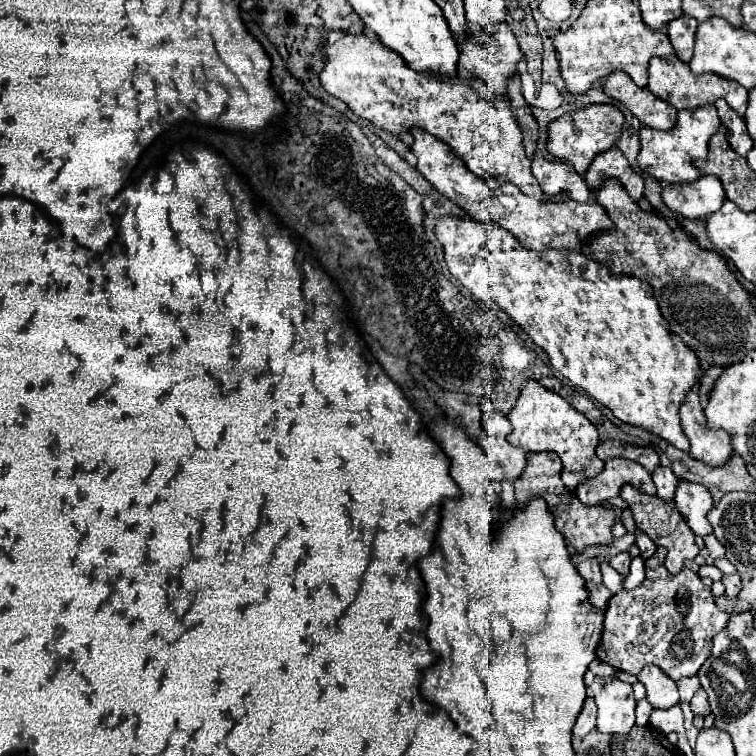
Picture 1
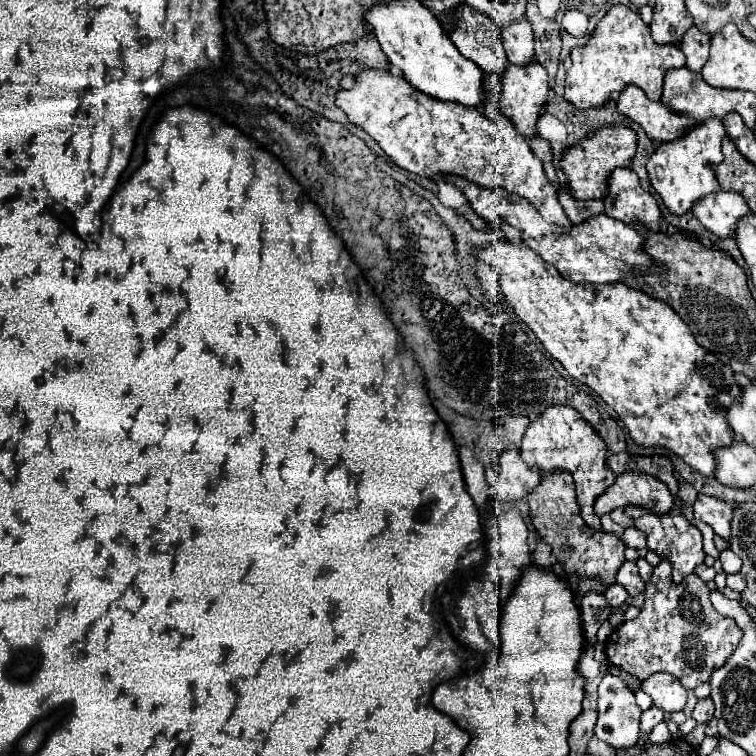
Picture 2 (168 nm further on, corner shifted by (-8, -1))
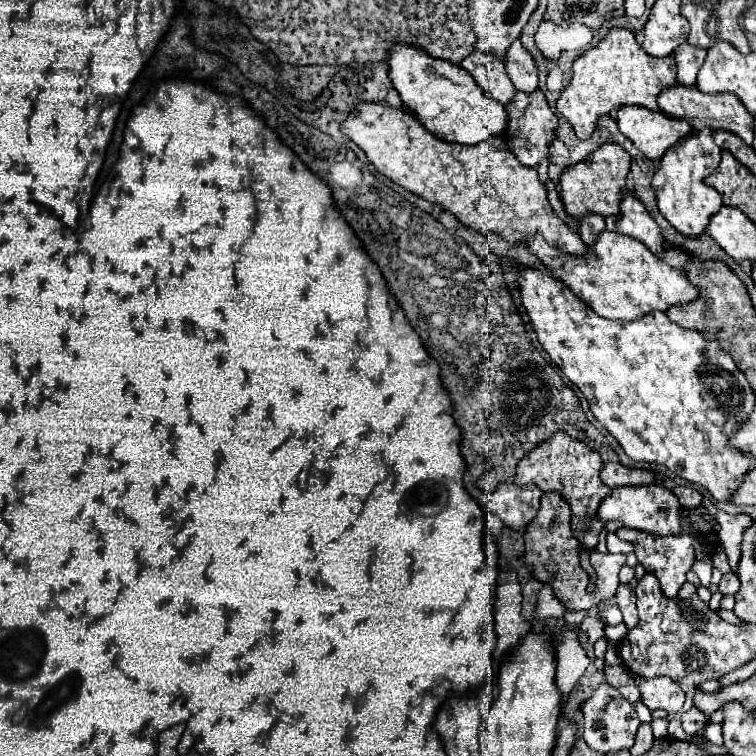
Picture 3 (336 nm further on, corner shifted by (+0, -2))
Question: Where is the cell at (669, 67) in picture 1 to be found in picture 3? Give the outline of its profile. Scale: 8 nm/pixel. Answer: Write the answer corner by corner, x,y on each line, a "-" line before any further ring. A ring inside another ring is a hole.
674,85
672,89
664,89
658,97
660,111
676,117
676,119
710,119
710,121
690,121
694,129
710,127
710,129
724,129
734,135
738,135
742,141
752,145
754,139
754,117
740,105
740,99
732,97
730,93
718,93
718,95
704,95
696,87
684,87
684,85

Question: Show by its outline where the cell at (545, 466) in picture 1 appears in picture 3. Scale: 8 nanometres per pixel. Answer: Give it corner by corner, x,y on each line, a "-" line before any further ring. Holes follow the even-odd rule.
560,493
542,495
540,511
538,511
536,519
532,523
528,523
524,541
526,541
526,551
524,551
526,565
532,567
532,573
540,583
546,583
552,587
556,599
560,599
568,611
598,607
602,601
608,601
614,597
614,593
618,589
618,573
620,573
626,557
590,551
590,563
596,571
596,587
590,591
588,589
590,577
580,567
580,561
578,561
580,543
576,541
576,537
572,537
572,529
570,529
570,507
566,505
566,501
562,499

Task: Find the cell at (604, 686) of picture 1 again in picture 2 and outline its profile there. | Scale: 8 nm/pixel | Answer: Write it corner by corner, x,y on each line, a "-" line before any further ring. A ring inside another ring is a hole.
608,672
598,686
596,736
614,748
632,748
640,738
640,714
634,692

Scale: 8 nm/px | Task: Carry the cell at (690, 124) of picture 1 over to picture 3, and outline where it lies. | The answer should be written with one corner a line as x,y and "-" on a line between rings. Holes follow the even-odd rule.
710,129
694,131
694,135
682,139
664,153
660,167
654,173
652,187
656,191
658,209
670,221
670,225
682,235
702,235
710,223
710,217
716,215
716,211
720,211
722,207
720,193
716,193
716,189
704,183
704,177
708,177
720,165
720,153
722,151
712,141

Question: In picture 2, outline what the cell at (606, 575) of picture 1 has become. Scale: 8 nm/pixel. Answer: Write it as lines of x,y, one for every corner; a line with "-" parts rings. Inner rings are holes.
616,582
616,584
610,584
610,586
608,586
606,598
608,598
608,602
610,602
612,606
618,606
618,604
622,604
622,602
628,600
628,592
624,590
624,586
620,586
620,584

